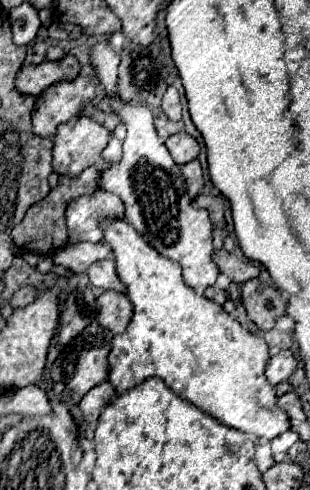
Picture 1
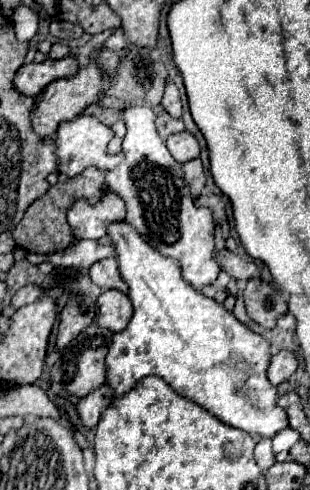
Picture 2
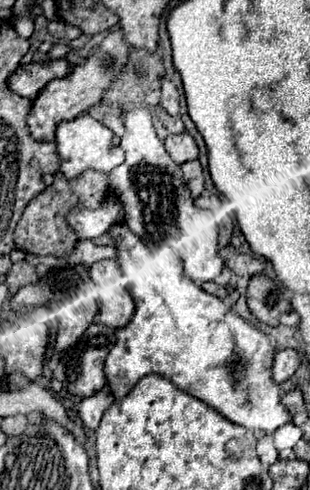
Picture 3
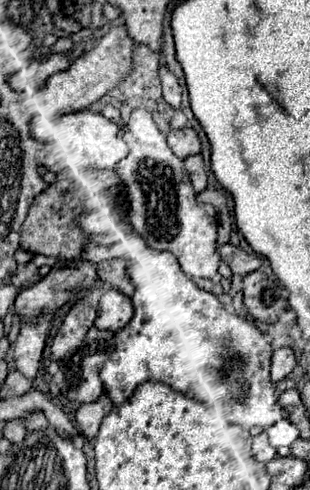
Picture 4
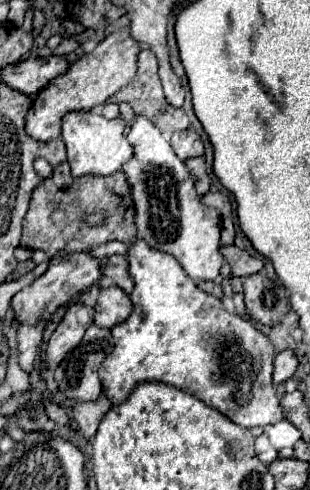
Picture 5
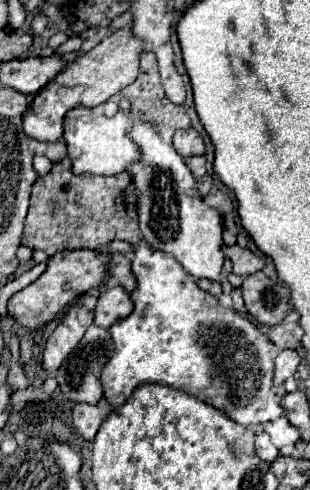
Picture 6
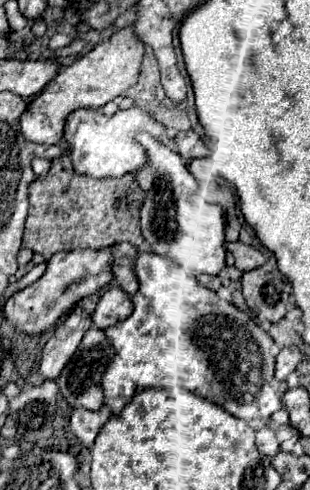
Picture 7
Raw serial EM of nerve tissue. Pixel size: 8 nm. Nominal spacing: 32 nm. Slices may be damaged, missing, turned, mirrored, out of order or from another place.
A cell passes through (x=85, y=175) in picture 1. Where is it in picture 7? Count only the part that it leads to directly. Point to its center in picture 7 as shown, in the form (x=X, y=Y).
(x=67, y=212)

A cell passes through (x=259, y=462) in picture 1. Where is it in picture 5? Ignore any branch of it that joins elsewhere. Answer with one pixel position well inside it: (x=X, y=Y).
(x=266, y=453)

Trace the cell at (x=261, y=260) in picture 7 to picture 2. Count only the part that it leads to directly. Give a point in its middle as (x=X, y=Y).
(x=239, y=269)

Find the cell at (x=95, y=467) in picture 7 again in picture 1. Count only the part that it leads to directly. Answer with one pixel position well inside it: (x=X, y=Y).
(x=169, y=478)

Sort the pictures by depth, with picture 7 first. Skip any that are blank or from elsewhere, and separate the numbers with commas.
7, 6, 5, 4, 3, 2, 1

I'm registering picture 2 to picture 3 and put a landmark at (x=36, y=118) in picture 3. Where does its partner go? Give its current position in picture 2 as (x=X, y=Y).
(x=39, y=116)

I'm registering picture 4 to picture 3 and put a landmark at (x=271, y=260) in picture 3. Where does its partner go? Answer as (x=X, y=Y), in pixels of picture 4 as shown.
(x=267, y=259)

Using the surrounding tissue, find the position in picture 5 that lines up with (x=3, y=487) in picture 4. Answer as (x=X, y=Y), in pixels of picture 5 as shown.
(x=2, y=484)

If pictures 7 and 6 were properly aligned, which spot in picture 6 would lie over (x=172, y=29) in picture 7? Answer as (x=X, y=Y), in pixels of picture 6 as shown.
(x=173, y=26)

